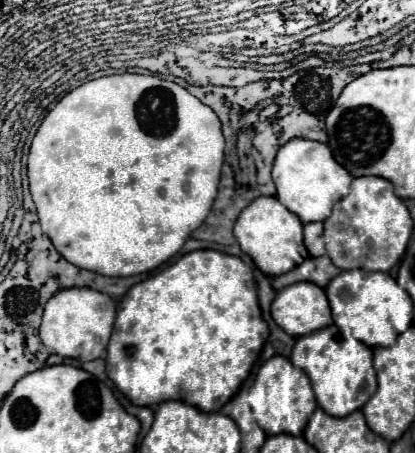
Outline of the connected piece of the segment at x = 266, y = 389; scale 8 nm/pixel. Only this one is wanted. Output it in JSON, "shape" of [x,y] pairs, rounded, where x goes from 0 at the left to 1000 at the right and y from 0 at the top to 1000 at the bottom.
{"shape":[[[672,784],[639,797],[634,810],[624,815],[610,854],[600,859],[600,894],[614,929],[643,960],[672,960],[672,956],[730,960],[745,921],[764,903],[745,832],[725,815],[706,810],[696,792]]]}

